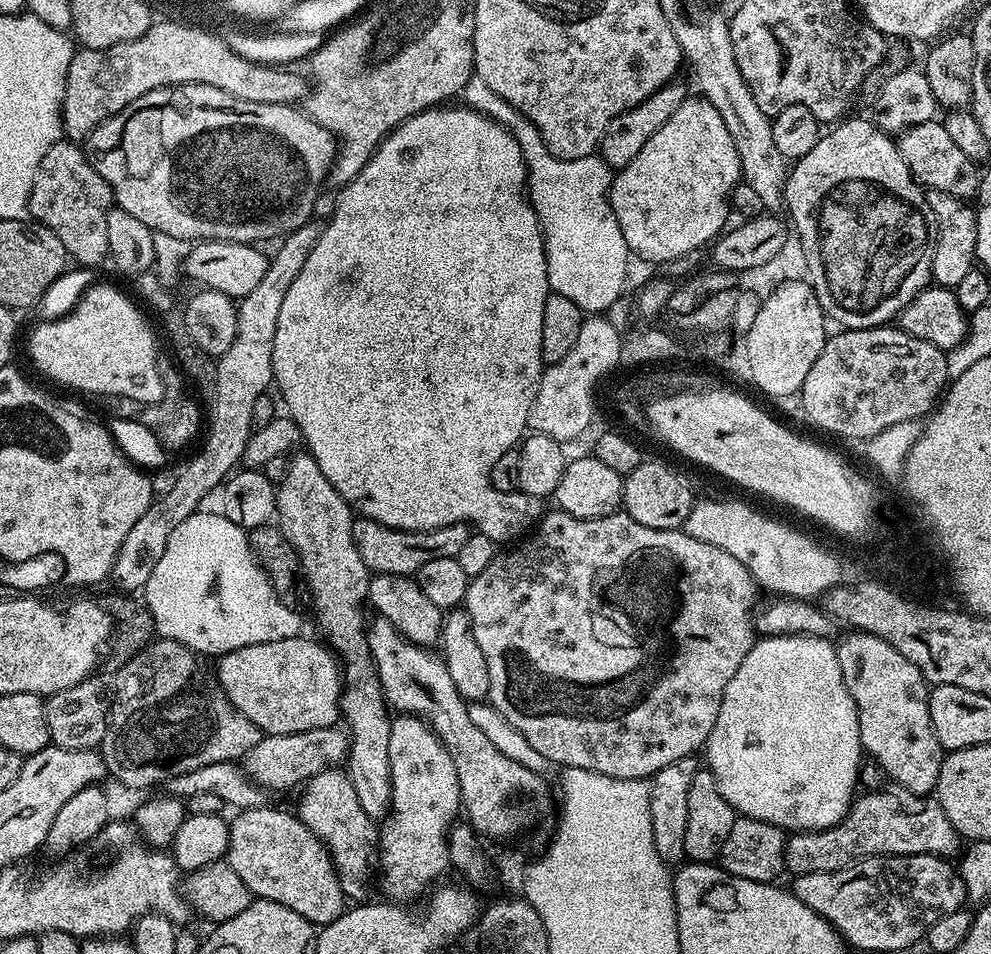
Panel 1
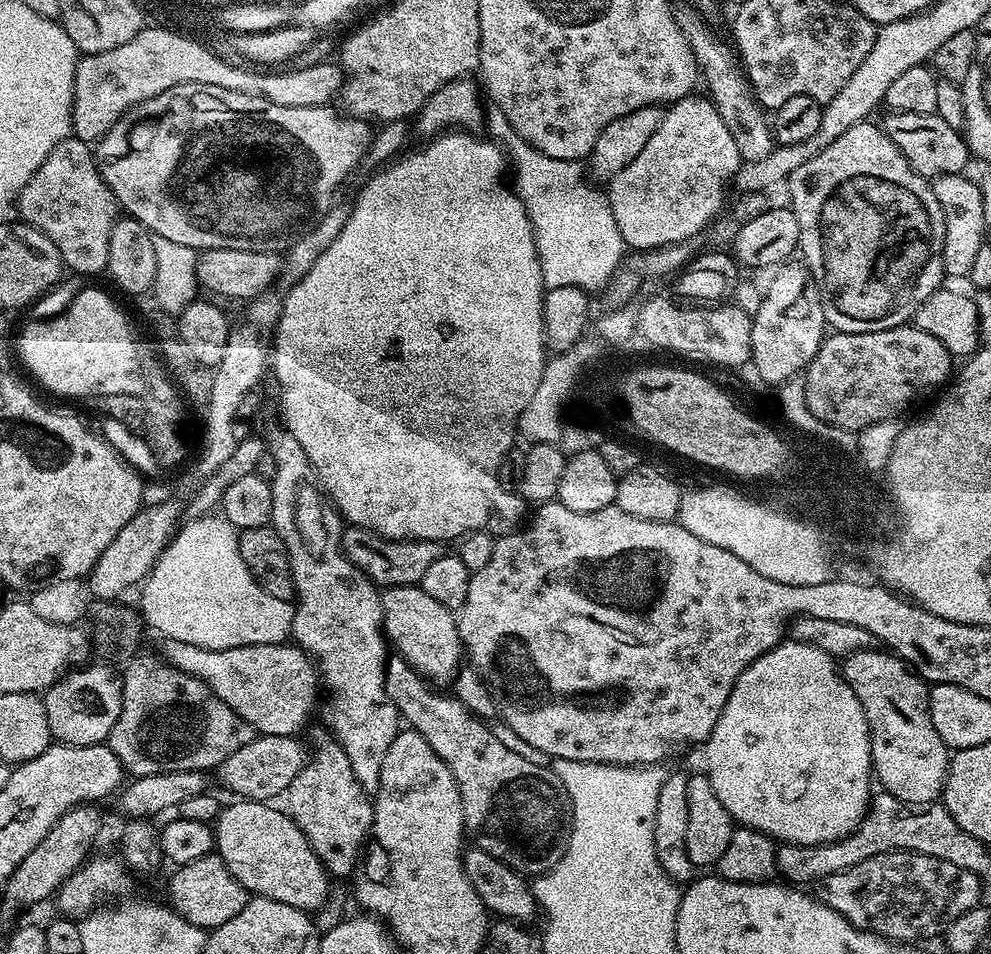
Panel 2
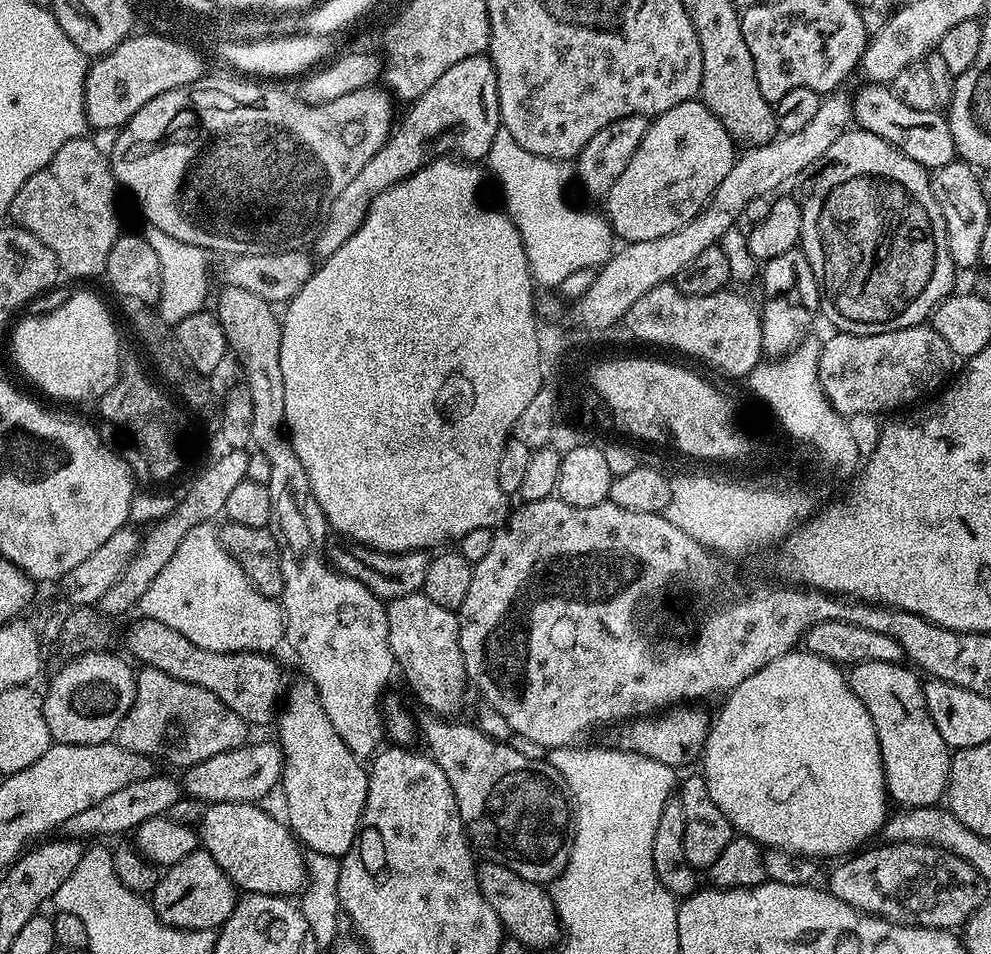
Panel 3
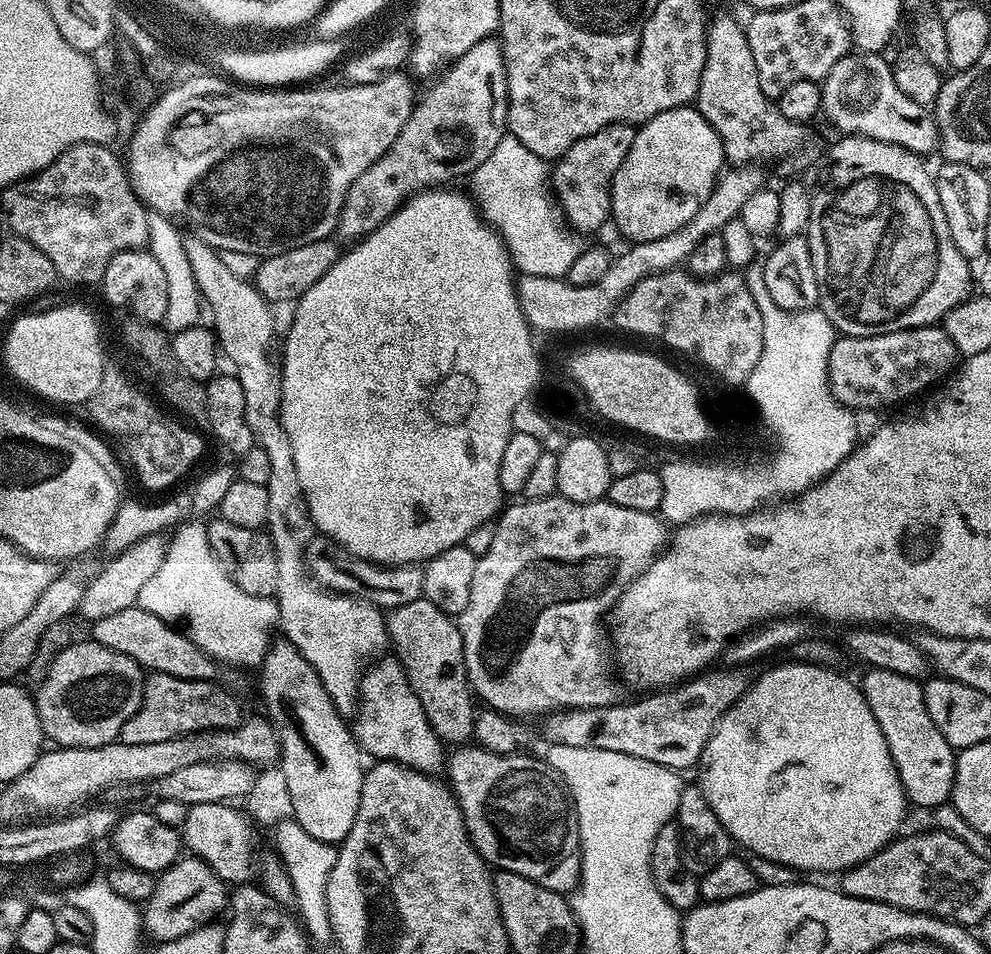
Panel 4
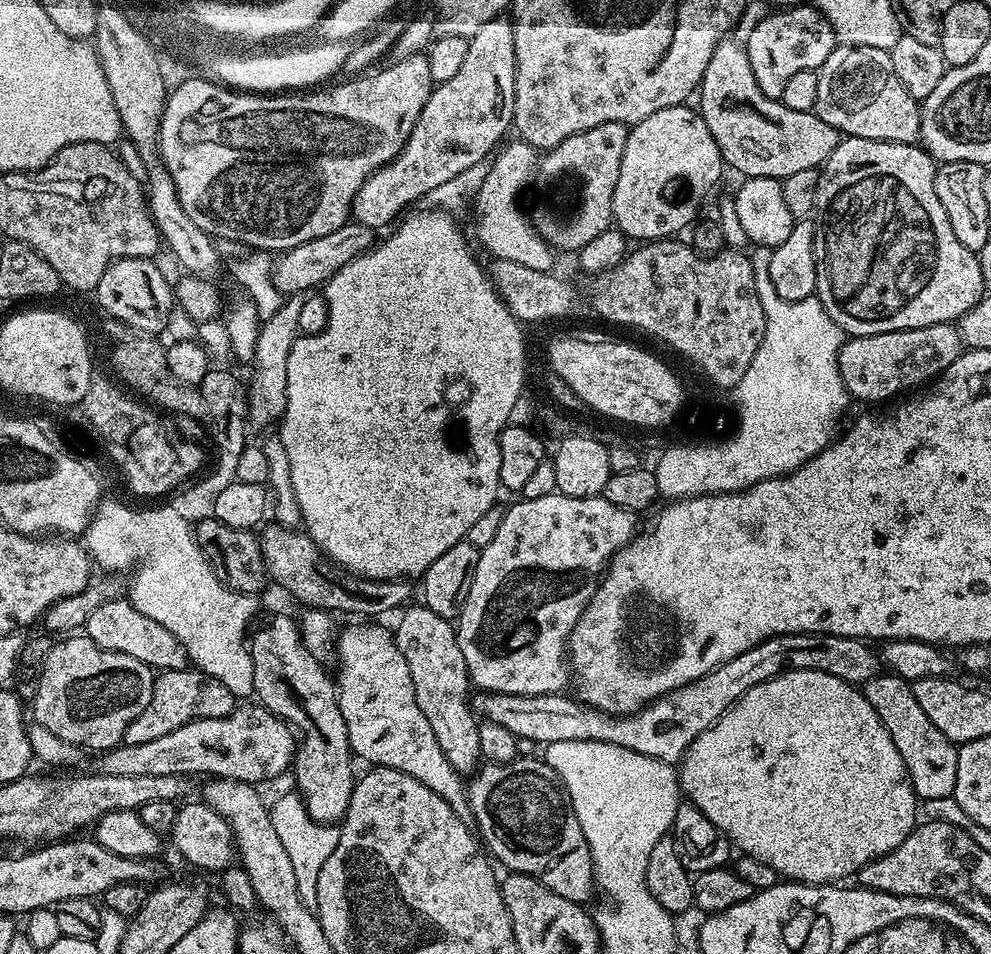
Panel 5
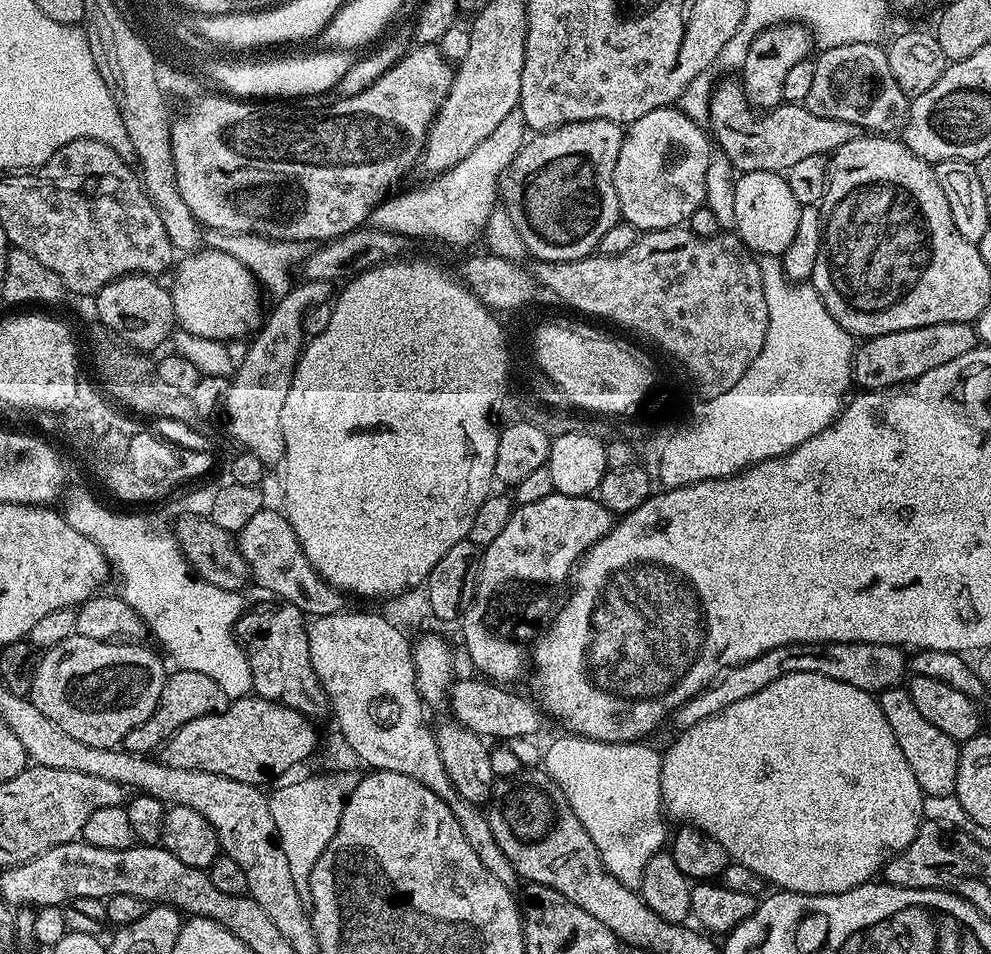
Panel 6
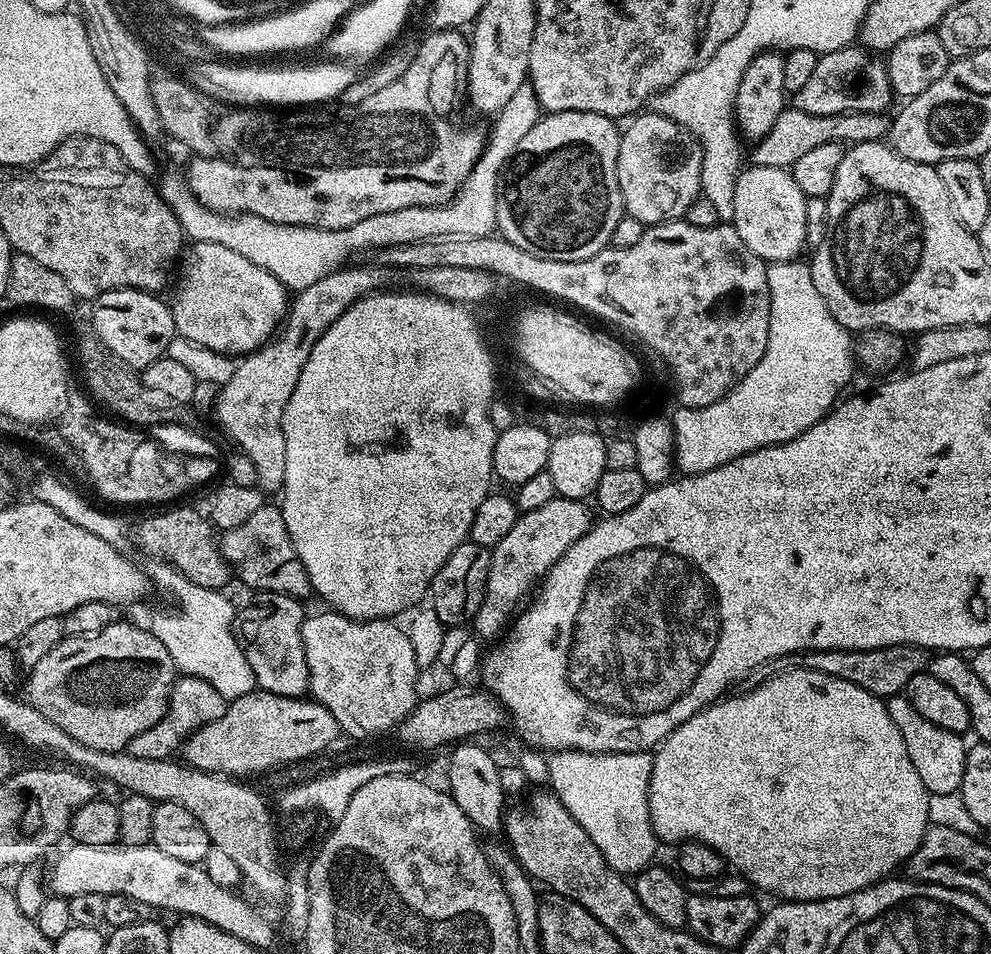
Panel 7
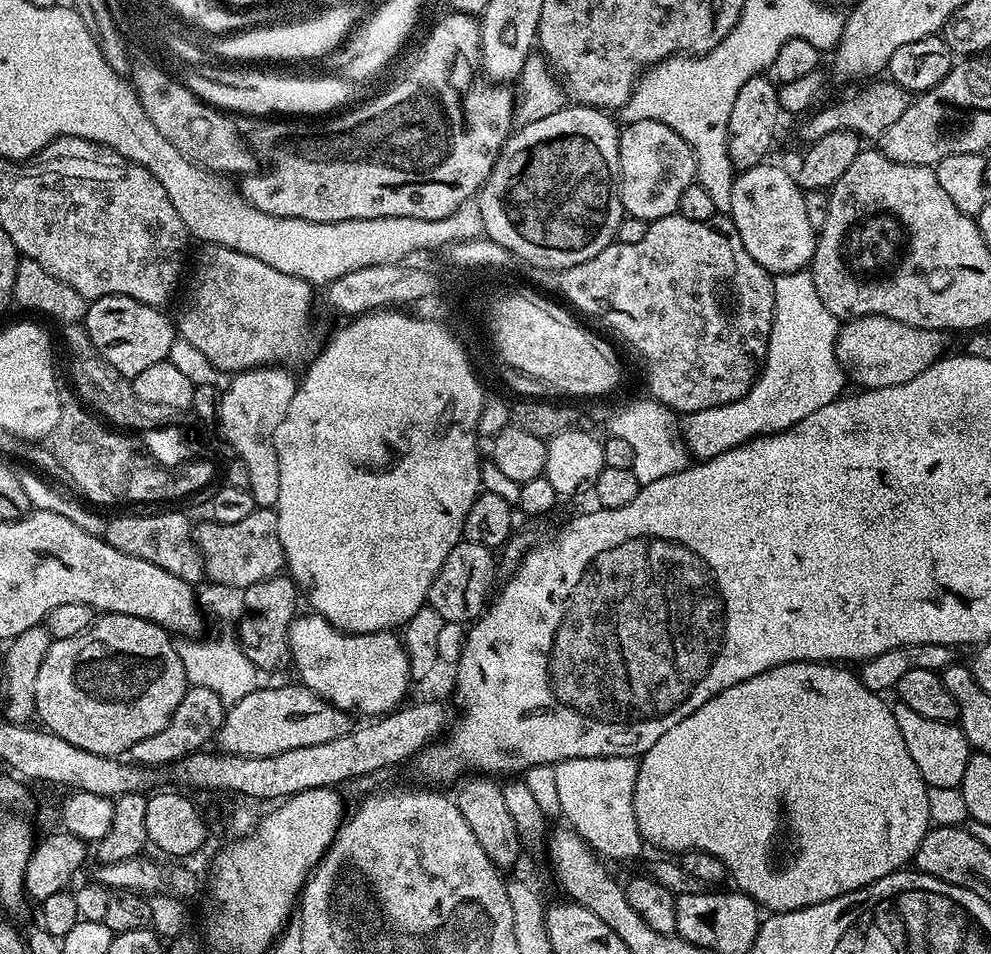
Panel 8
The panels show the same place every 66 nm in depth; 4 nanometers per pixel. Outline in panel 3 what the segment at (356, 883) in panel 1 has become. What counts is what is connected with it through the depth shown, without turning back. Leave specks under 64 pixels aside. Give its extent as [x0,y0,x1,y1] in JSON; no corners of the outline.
[278,678,369,858]

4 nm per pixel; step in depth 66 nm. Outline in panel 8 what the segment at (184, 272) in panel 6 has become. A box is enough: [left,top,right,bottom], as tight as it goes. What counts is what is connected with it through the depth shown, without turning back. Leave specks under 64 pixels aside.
[178,244,314,374]

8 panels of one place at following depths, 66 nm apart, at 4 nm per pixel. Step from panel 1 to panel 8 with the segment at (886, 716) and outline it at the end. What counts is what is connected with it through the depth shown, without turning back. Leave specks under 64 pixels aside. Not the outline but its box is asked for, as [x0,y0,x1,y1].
[892,703,970,788]

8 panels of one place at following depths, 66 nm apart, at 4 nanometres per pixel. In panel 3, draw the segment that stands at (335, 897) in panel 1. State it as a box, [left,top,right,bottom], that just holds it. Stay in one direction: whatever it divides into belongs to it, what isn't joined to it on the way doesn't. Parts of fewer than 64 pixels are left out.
[198,802,310,897]

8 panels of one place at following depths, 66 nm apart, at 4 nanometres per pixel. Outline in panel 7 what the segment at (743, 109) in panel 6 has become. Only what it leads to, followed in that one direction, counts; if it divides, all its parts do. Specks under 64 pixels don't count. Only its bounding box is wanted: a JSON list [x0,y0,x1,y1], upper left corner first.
[750,107,890,169]

